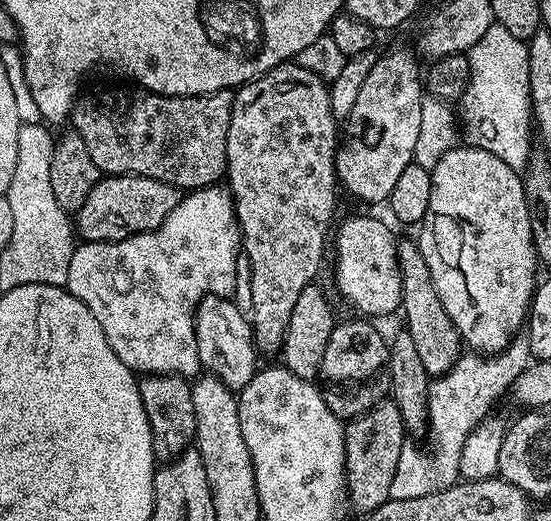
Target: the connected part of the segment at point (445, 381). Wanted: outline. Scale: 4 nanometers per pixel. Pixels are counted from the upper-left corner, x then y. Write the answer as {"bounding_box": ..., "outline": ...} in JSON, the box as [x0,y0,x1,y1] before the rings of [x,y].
{"bounding_box":[390,332,533,499],"outline":[[[524,332],[502,350],[501,354],[479,355],[463,353],[449,372],[435,377],[429,388],[429,433],[433,434],[430,446],[432,452],[415,450],[407,444],[401,450],[400,461],[393,476],[390,497],[394,499],[416,498],[439,490],[445,490],[460,478],[460,452],[464,441],[477,424],[490,413],[490,406],[513,387],[514,382],[532,364],[533,354]]]}

